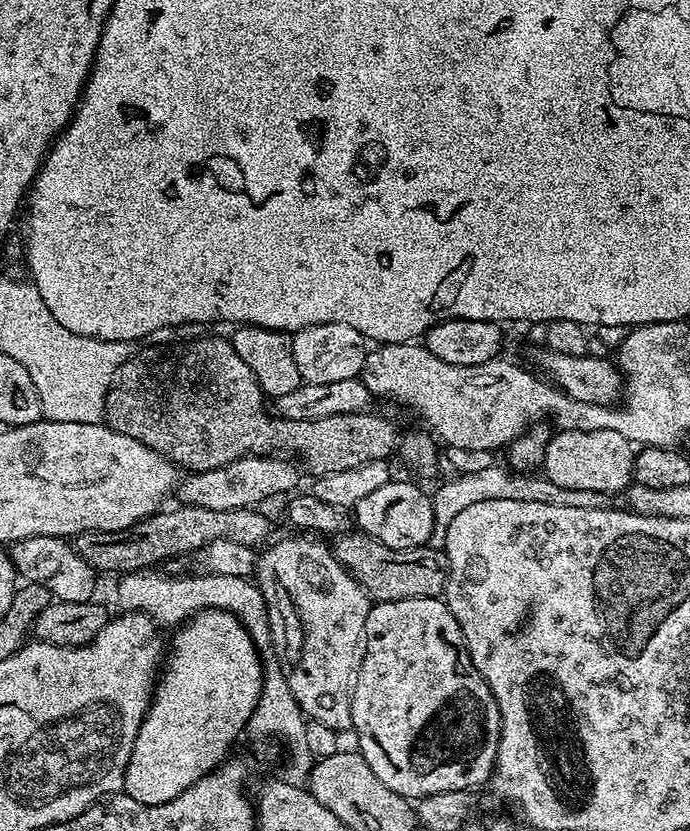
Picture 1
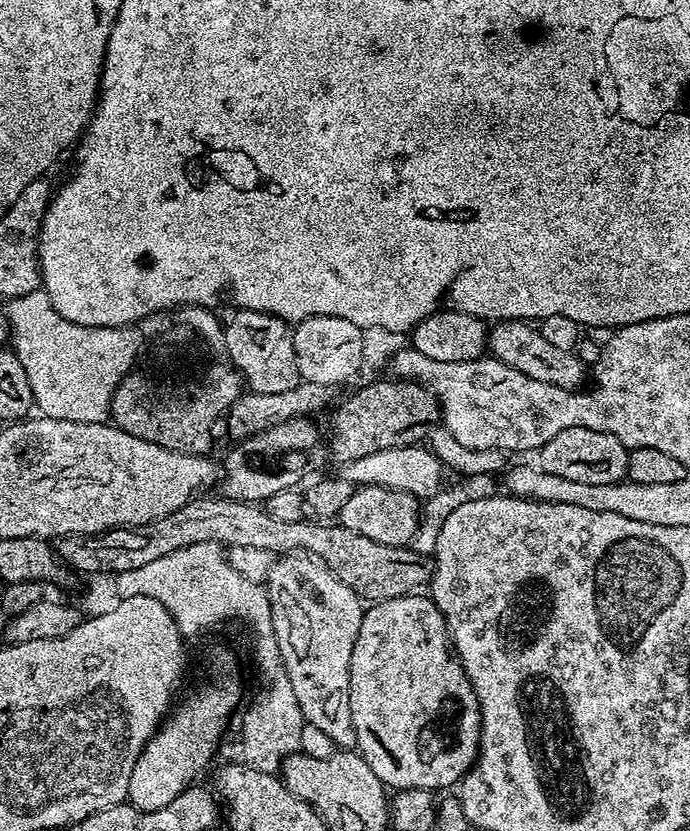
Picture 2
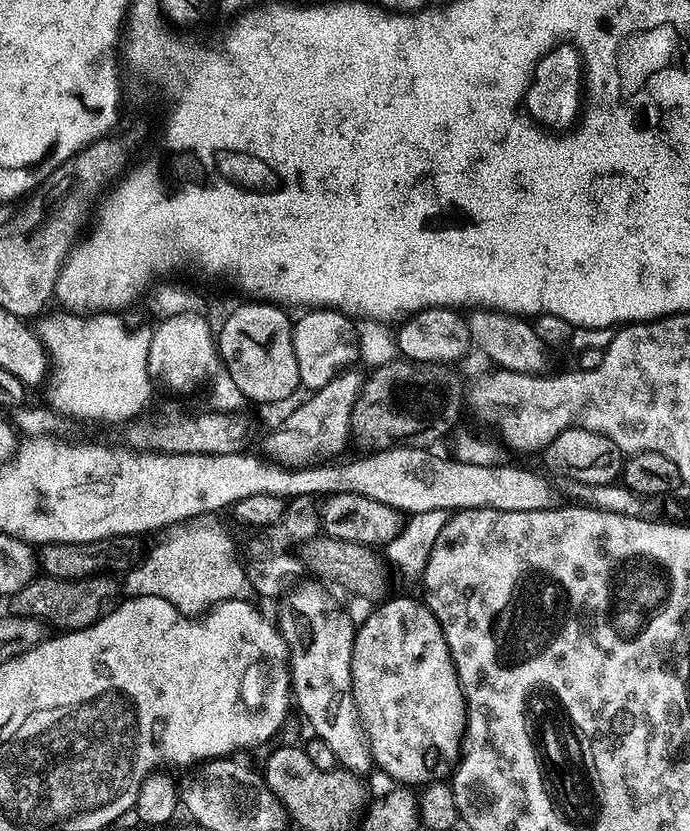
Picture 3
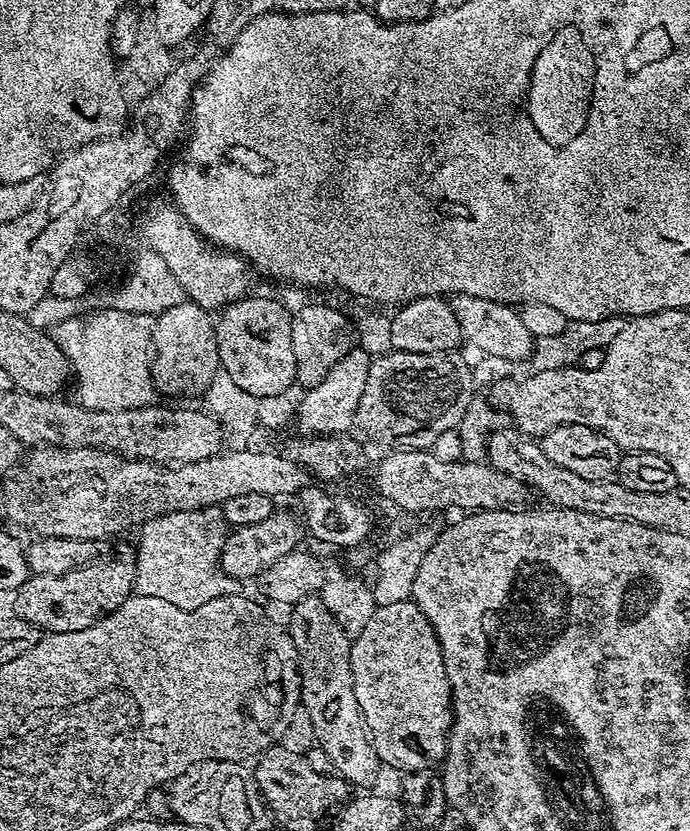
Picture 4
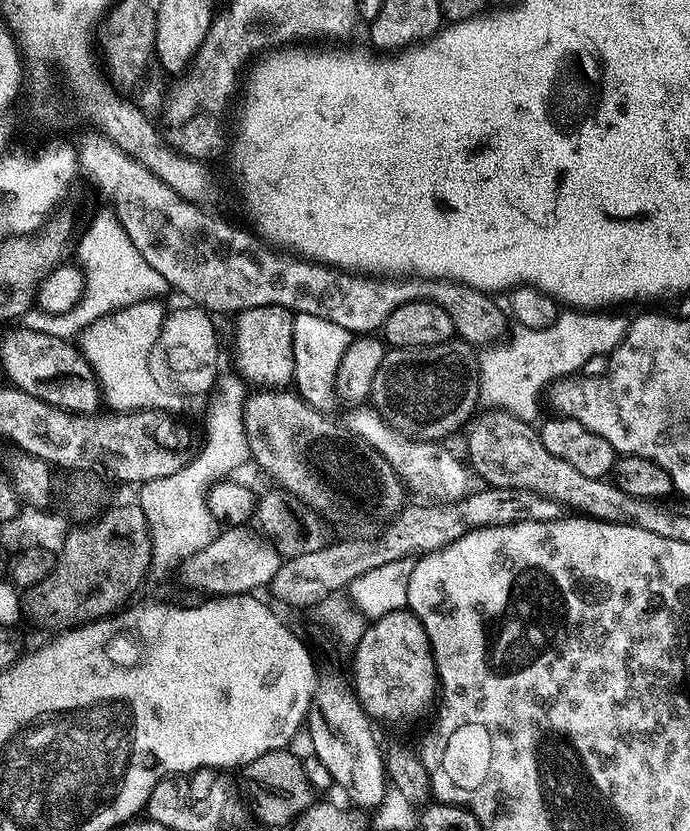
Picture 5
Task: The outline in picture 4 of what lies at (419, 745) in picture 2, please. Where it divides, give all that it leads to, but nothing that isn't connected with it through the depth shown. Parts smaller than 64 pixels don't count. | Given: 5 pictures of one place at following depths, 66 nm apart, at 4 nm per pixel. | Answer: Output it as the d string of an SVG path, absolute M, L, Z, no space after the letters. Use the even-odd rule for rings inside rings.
M409 598L402 602L390 602L389 604L379 605L375 609L372 617L366 622L365 626L351 641L350 666L352 667L352 677L354 678L354 698L358 698L360 713L364 719L364 727L368 729L368 736L372 739L372 749L376 751L376 756L380 759L381 765L397 768L397 773L427 773L427 768L432 768L441 763L448 755L449 733L452 731L454 723L454 713L452 711L452 687L446 674L446 666L442 658L442 646L434 634L434 626L426 618L426 614L420 612L415 600Z

